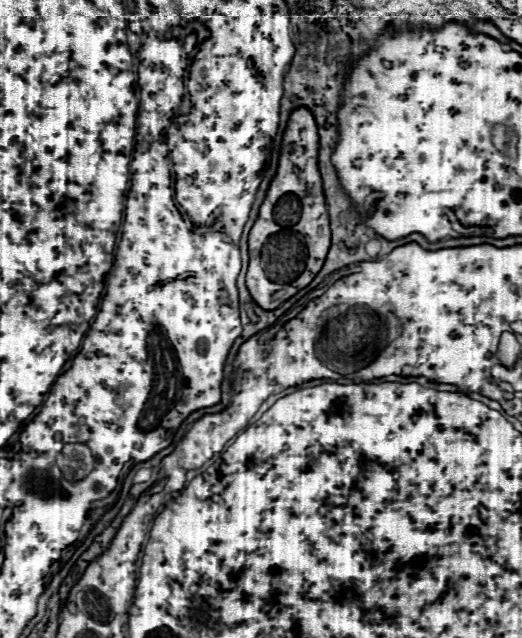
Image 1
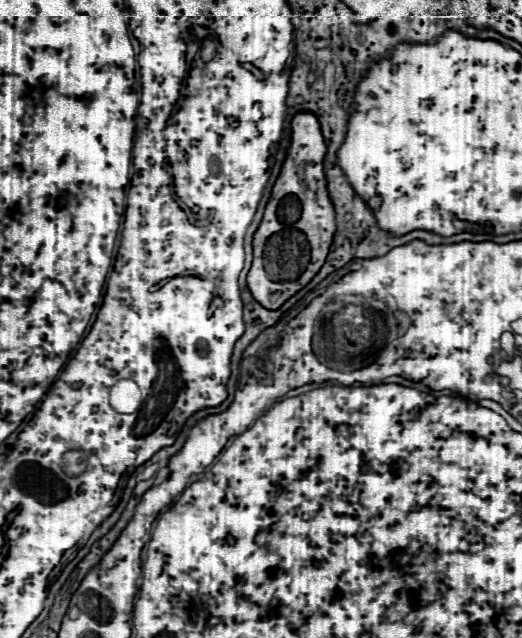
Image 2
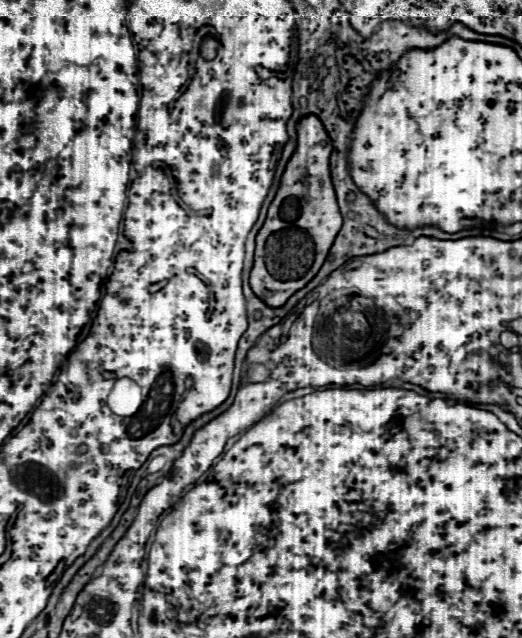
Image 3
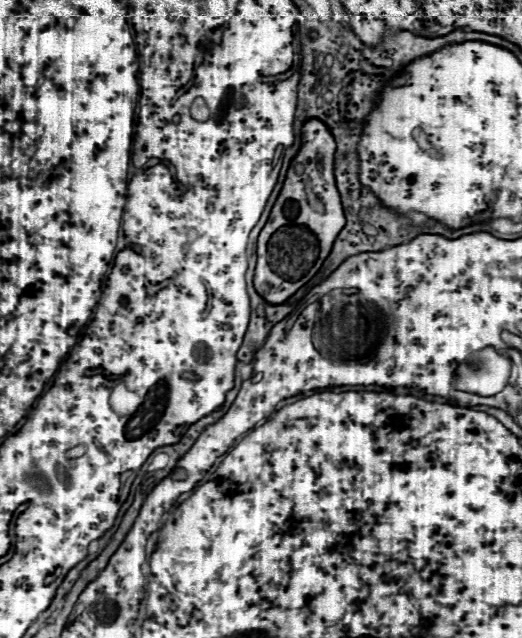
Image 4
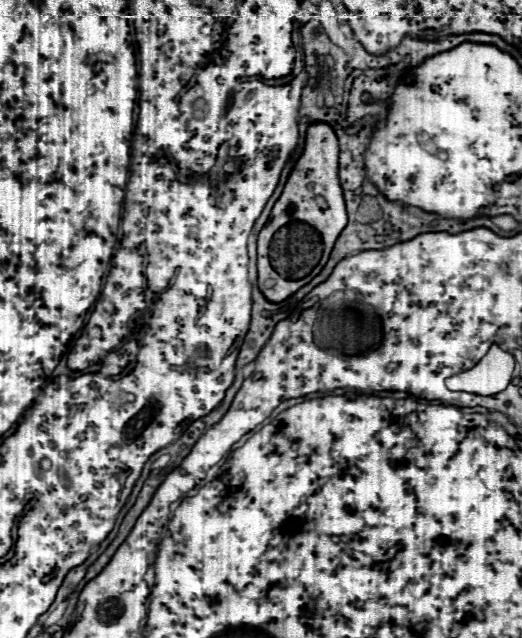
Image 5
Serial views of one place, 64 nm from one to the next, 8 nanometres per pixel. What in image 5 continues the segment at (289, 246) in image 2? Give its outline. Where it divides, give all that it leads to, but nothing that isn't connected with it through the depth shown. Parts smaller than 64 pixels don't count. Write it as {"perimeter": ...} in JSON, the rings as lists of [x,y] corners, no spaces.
{"perimeter":[[[310,124],[306,130],[306,142],[304,152],[294,164],[284,192],[278,198],[278,202],[272,208],[268,224],[258,234],[258,288],[268,300],[286,300],[296,290],[300,290],[304,284],[308,284],[314,276],[320,274],[324,268],[330,250],[340,236],[340,232],[346,228],[348,216],[346,206],[342,198],[342,188],[338,182],[338,140],[332,128],[328,124]]]}

